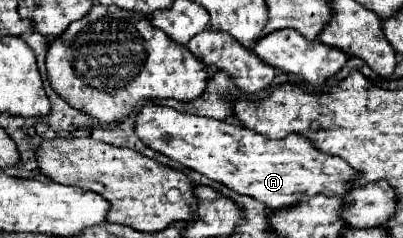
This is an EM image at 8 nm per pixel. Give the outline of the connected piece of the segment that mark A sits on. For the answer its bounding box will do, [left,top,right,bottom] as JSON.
[135,103,355,209]

